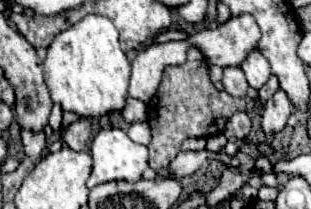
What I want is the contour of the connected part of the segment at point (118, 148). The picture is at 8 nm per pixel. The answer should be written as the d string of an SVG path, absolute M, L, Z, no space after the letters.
M120 128L100 130L90 148L94 166L86 182L88 188L110 180L140 180L148 166L148 148L136 144Z

